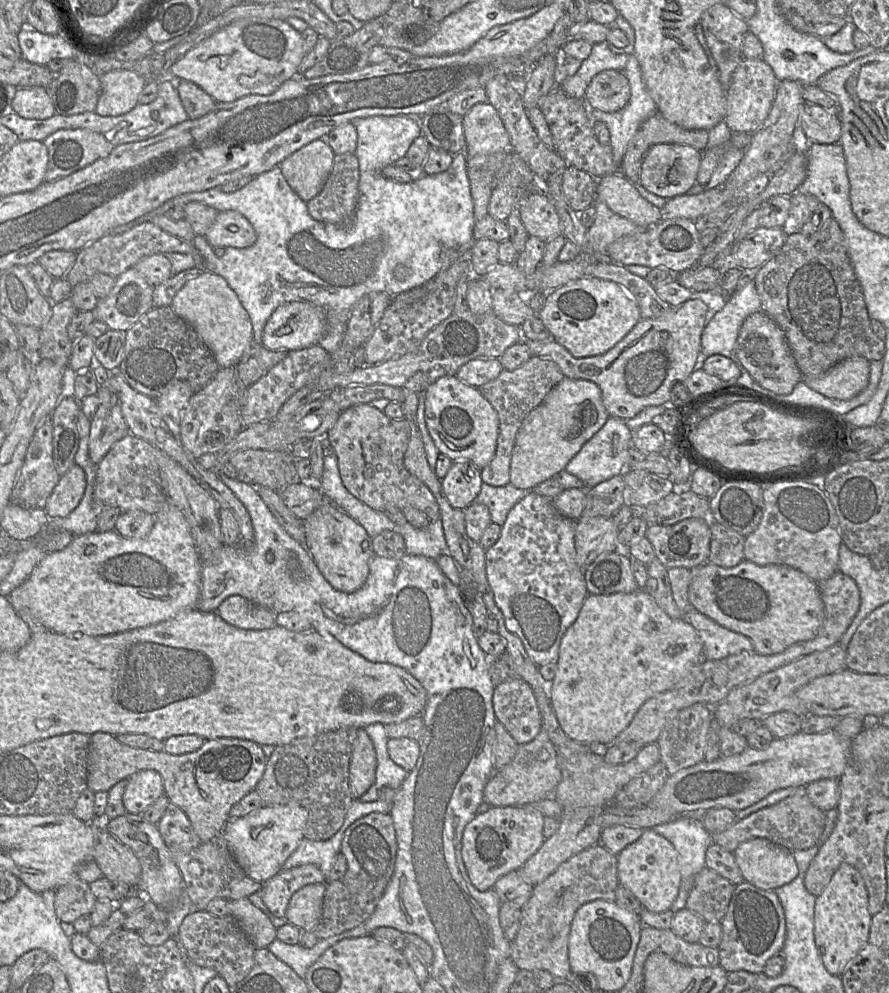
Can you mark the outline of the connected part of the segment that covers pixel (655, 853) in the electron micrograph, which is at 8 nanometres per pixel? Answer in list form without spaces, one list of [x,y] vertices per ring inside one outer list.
[[[652,828],[645,829],[639,839],[617,855],[617,860],[619,884],[630,890],[643,908],[654,913],[671,908],[679,893],[681,872],[677,851],[669,840]]]

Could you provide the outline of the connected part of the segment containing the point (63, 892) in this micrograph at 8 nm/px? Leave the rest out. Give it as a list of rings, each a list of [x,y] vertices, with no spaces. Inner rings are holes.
[[[73,878],[55,890],[56,915],[60,922],[73,923],[80,916],[90,914],[96,900],[90,884],[80,878]]]

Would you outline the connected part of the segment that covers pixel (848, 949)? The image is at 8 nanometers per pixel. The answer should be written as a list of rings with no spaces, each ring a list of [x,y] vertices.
[[[841,864],[823,892],[816,897],[814,907],[814,941],[830,974],[840,976],[864,947],[869,937],[871,917],[861,874],[852,865]]]

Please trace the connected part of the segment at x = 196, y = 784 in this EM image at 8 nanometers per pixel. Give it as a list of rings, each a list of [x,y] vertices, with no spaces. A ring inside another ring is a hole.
[[[96,732],[91,735],[90,739],[87,787],[93,792],[109,791],[119,781],[130,778],[139,771],[155,770],[162,777],[164,791],[170,802],[177,805],[187,815],[195,833],[201,842],[205,843],[223,832],[232,806],[255,789],[263,776],[266,762],[267,757],[262,747],[250,740],[238,738],[206,740],[203,746],[194,752],[173,755],[164,750],[152,751],[134,748],[121,743],[114,735]]]

